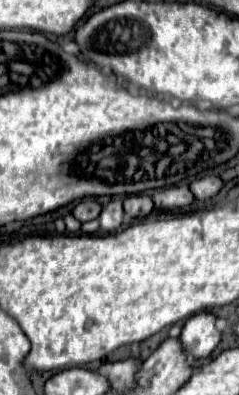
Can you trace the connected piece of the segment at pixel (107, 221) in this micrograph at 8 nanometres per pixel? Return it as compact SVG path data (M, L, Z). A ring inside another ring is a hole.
M114 199L114 201L110 201L110 203L102 209L102 213L100 213L100 217L98 217L100 229L106 231L106 233L112 233L112 231L116 231L116 229L122 225L122 219L124 219L122 201L120 201L120 199Z

